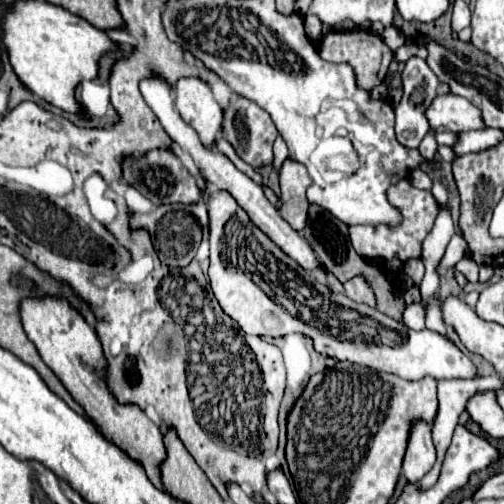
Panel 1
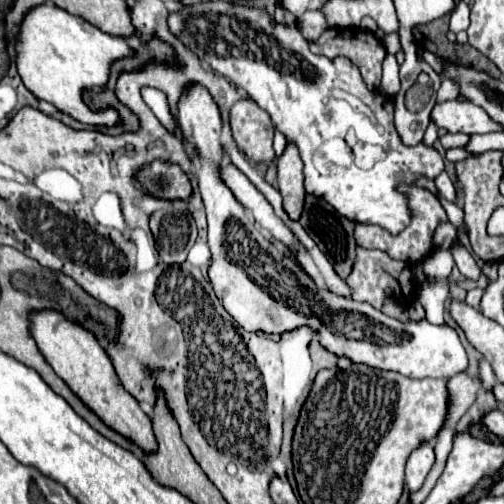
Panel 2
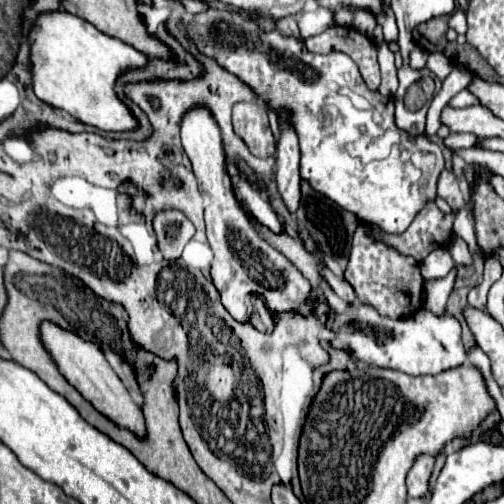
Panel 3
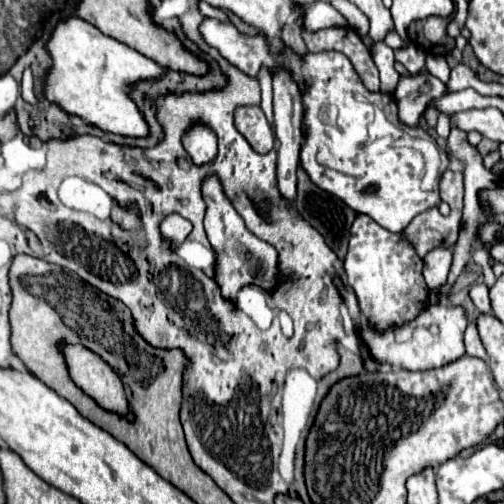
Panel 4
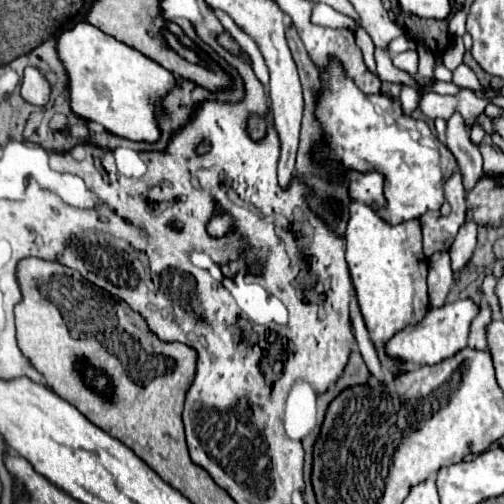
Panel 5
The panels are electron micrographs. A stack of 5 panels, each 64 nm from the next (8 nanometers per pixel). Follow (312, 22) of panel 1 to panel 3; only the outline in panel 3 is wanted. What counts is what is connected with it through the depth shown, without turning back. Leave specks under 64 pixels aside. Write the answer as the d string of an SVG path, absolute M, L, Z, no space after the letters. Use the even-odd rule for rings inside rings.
M318 6L316 10L312 12L304 12L300 18L298 18L298 28L300 28L300 34L304 38L310 38L310 36L316 36L320 32L324 32L326 28L334 26L334 12L330 8L324 8L324 6Z

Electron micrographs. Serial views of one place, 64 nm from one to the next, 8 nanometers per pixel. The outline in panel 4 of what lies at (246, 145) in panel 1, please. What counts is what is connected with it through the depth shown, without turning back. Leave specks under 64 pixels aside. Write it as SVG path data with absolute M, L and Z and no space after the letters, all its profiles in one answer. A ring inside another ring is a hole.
M244 106L236 110L236 128L256 152L268 152L274 146L274 132L260 106Z

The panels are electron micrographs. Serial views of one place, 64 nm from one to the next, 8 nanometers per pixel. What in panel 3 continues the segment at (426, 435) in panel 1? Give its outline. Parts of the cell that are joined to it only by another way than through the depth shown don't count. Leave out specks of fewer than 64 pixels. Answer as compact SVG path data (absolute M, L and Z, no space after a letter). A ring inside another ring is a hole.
M420 456L412 470L406 476L406 486L408 486L408 496L410 498L428 498L430 494L430 476L434 470L434 458L432 456Z

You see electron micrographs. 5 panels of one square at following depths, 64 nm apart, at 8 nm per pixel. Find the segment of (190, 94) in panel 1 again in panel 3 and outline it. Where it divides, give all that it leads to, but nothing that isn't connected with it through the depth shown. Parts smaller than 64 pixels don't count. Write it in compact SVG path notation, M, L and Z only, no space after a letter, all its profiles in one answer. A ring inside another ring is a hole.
M194 108L186 112L182 120L182 146L188 154L194 174L198 178L198 188L204 200L204 218L206 218L206 234L208 244L214 252L212 262L212 280L222 296L224 308L238 320L248 322L248 312L244 306L244 298L250 294L262 294L268 302L268 308L274 312L298 310L308 314L312 306L306 306L310 294L310 282L280 254L274 246L270 246L258 232L252 228L248 214L244 212L242 204L238 202L232 180L226 174L224 166L224 150L220 130L206 108ZM352 304L346 308L344 314L332 312L330 320L330 328L336 334L332 344L336 348L348 348L354 358L378 364L380 368L422 376L438 374L466 362L466 348L462 344L460 322L448 312L438 316L432 310L422 308L420 312L416 312L416 316L408 320L392 320L380 316L372 306Z

